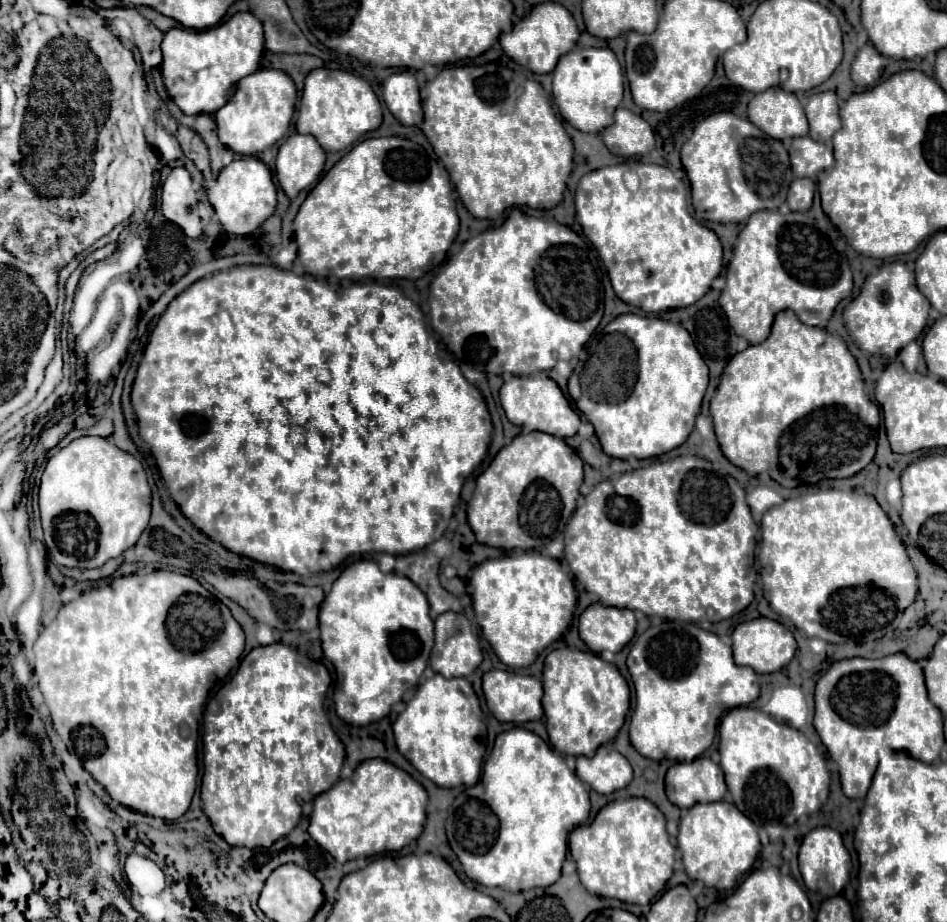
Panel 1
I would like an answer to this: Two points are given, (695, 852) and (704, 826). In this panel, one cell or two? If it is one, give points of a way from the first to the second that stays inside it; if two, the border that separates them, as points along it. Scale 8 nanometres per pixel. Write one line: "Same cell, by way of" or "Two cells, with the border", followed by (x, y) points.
Same cell, by way of (697, 838)

